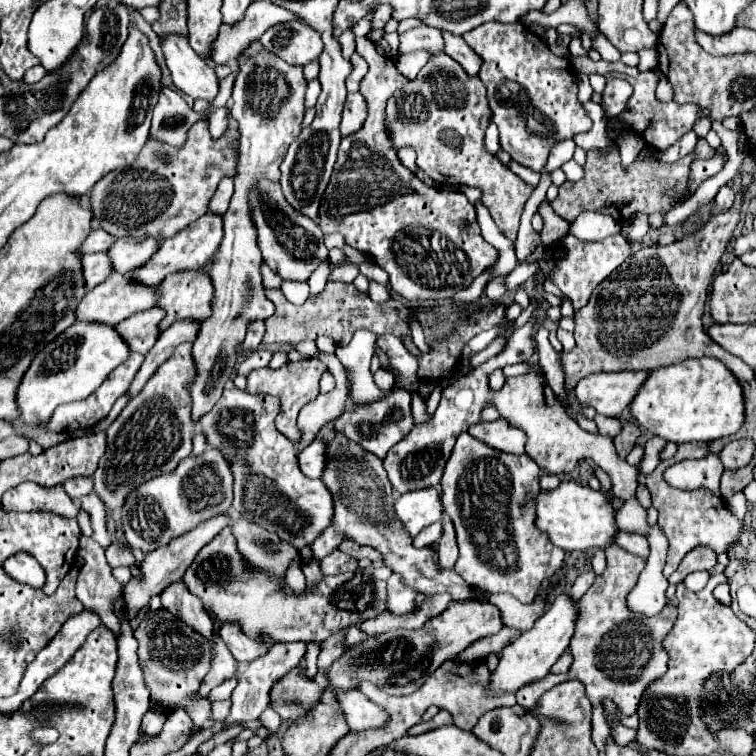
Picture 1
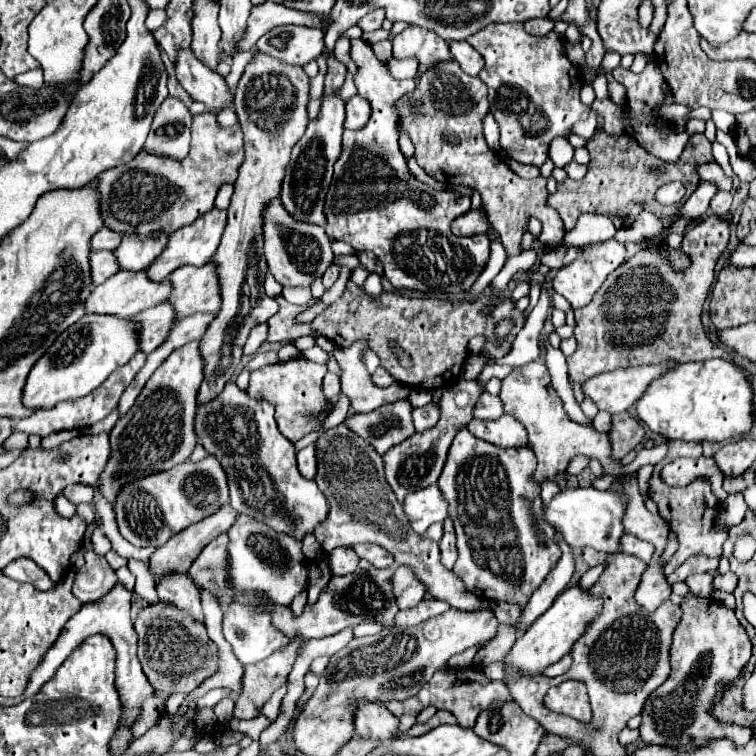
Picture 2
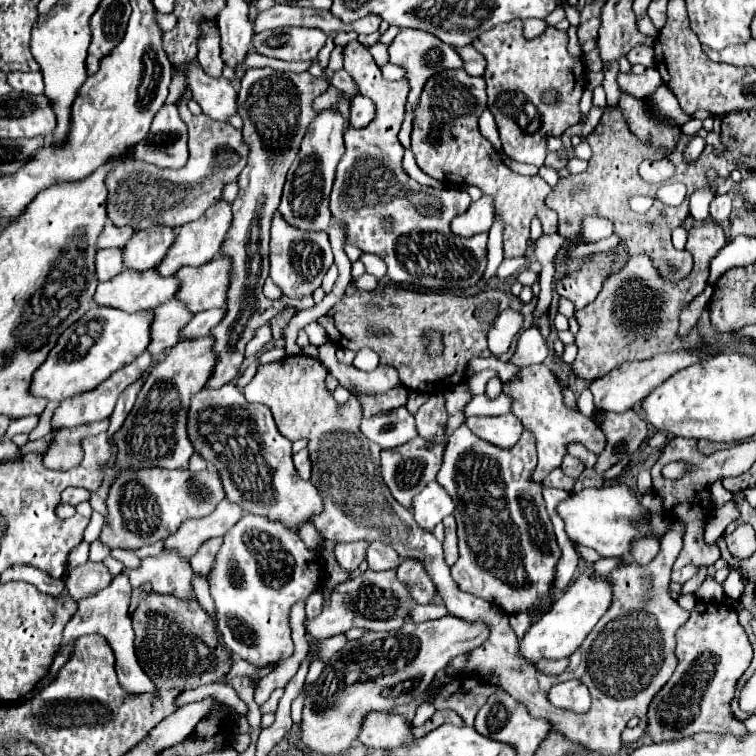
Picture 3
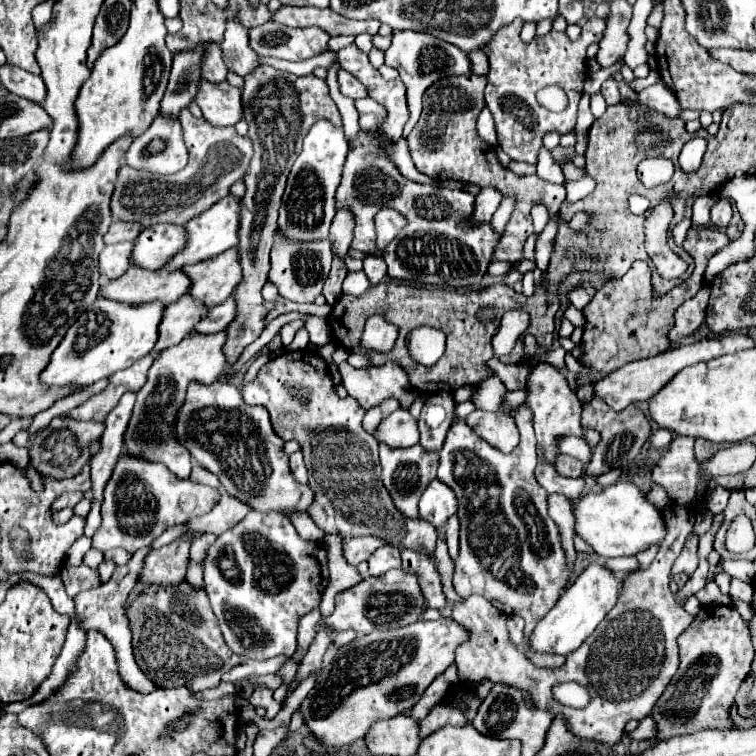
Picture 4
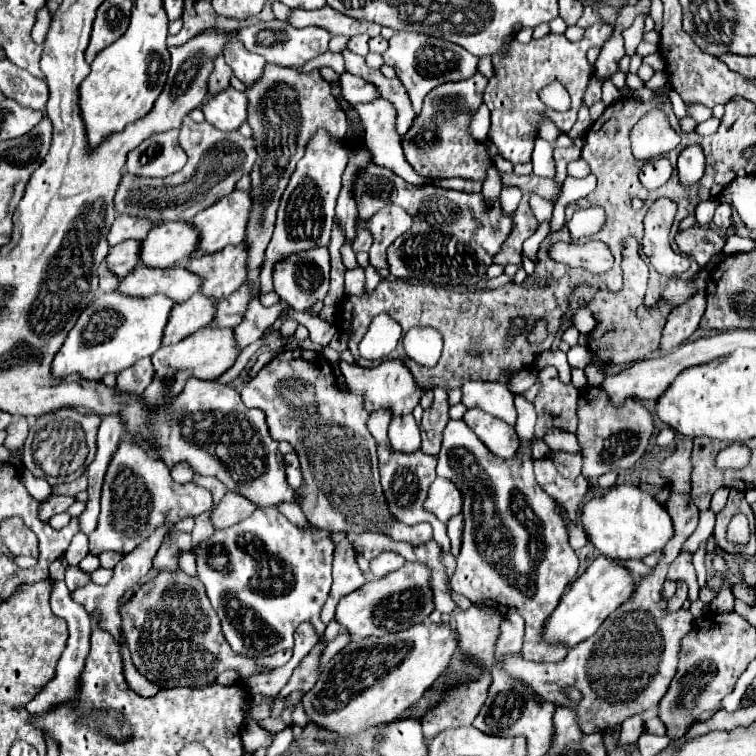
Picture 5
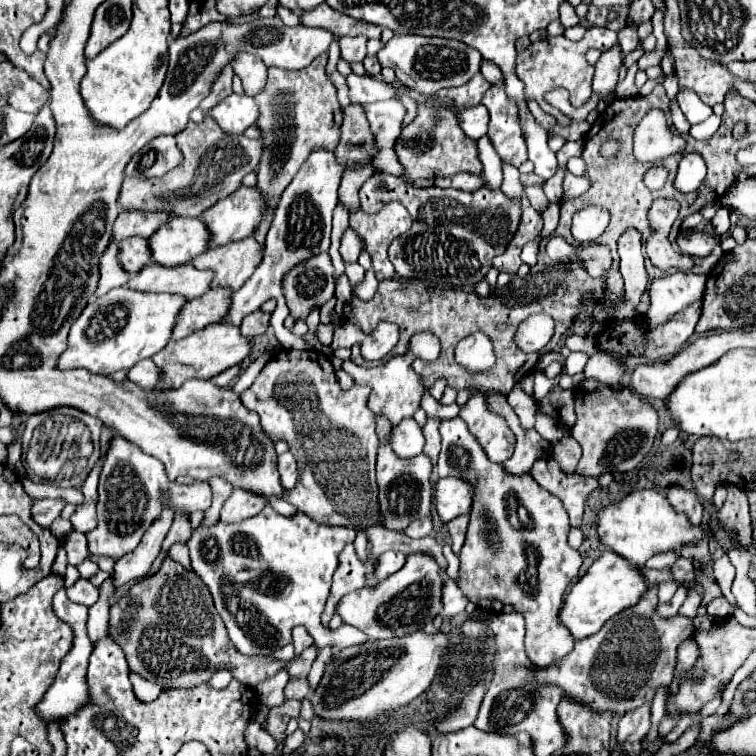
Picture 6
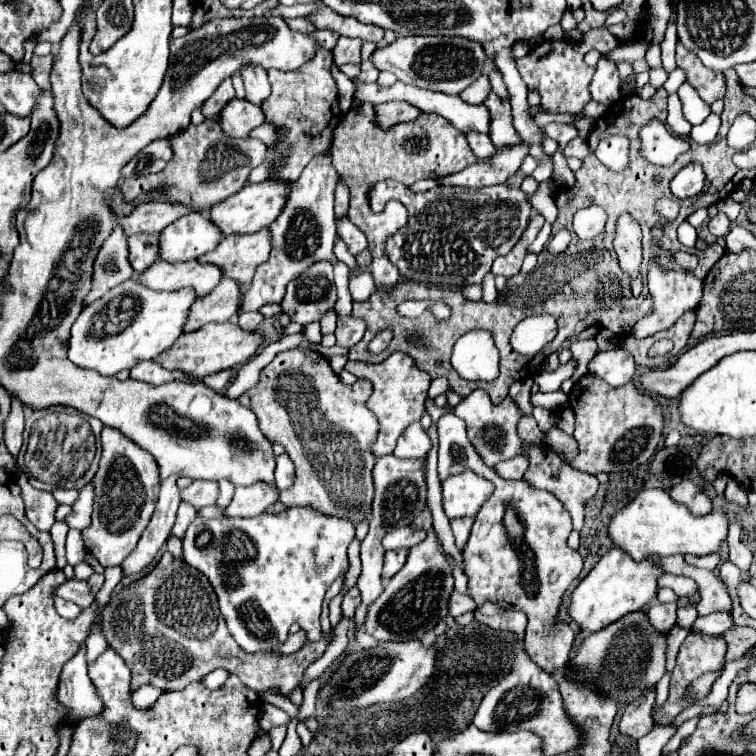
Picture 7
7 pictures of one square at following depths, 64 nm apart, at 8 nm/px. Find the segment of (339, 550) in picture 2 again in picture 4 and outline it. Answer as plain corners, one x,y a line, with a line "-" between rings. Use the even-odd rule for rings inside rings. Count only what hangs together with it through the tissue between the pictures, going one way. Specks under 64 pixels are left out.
362,536
362,538
346,538
344,540
344,556
350,564
358,566
360,562
368,560
370,554
374,554
382,544
386,544
384,540
378,540
376,536

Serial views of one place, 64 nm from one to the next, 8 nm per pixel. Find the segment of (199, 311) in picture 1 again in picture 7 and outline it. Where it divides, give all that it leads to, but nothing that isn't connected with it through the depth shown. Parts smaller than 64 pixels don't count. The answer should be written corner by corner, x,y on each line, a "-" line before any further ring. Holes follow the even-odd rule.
268,228
254,234
230,234
220,244
218,250
204,254
200,262
216,264
224,270
224,278
232,278
238,284
250,284
256,268
270,258
272,236

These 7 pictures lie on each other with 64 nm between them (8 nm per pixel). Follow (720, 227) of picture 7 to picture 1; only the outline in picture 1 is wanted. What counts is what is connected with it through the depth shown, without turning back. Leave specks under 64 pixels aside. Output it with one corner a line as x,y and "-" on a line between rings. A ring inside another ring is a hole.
722,186
720,192
714,198
714,204
718,210
730,210
730,206
734,204
734,192
730,186

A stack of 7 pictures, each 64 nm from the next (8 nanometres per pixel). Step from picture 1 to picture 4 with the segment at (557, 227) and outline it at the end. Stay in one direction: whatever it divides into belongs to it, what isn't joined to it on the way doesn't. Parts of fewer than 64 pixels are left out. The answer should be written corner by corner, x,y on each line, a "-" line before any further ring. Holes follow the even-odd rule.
478,74
454,76
430,86
430,90
426,90
424,94
422,116
408,136
408,146
416,170
430,178
460,180
466,184
478,184
480,188
492,184
502,194
516,196
516,208
510,216
510,222
506,224
502,242
494,252
494,260
516,264
522,258
522,246
526,238
532,234
530,208
540,202
548,206
552,218
558,212
560,204
566,200
566,190
562,184
542,180
536,174
516,176
512,170
506,170
498,164
496,152
490,150
490,144
486,144
476,134
476,118
484,108
484,86
486,86
486,76
478,76

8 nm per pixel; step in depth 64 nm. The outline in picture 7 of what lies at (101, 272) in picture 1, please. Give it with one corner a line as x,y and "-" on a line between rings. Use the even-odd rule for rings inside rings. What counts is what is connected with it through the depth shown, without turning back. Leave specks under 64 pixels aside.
132,234
128,238
130,264
136,274
142,274
158,260
158,236
154,234

